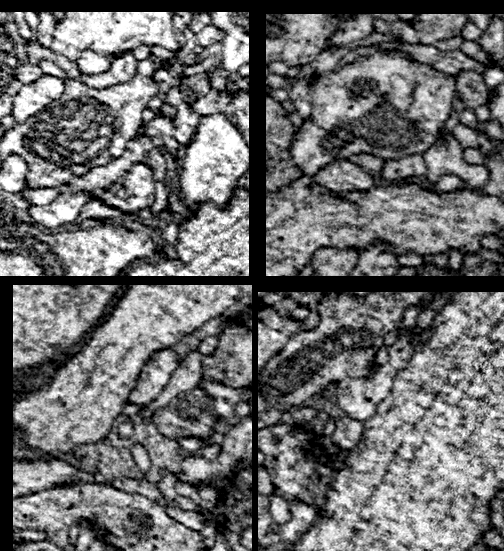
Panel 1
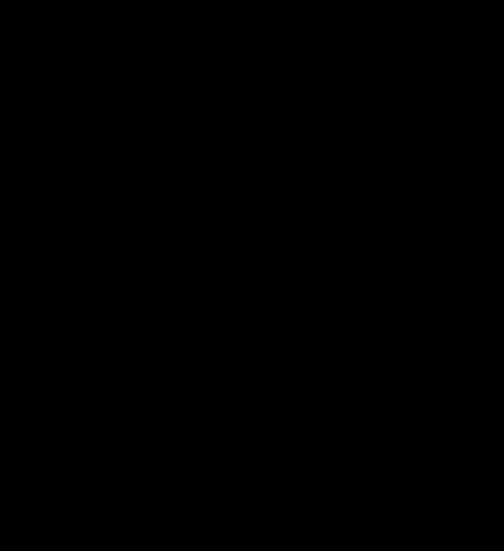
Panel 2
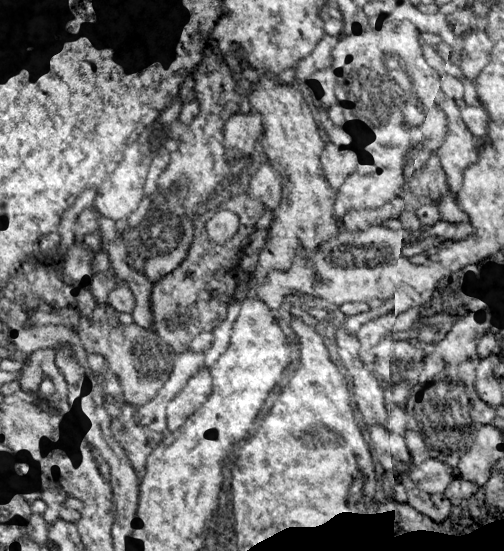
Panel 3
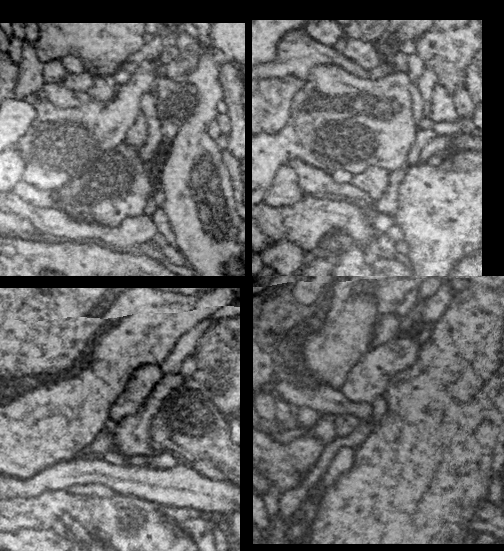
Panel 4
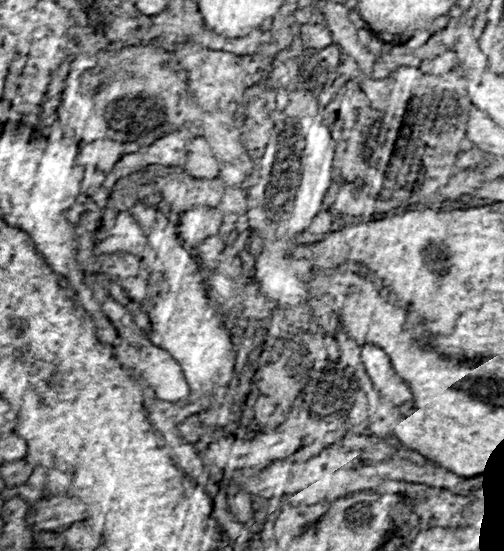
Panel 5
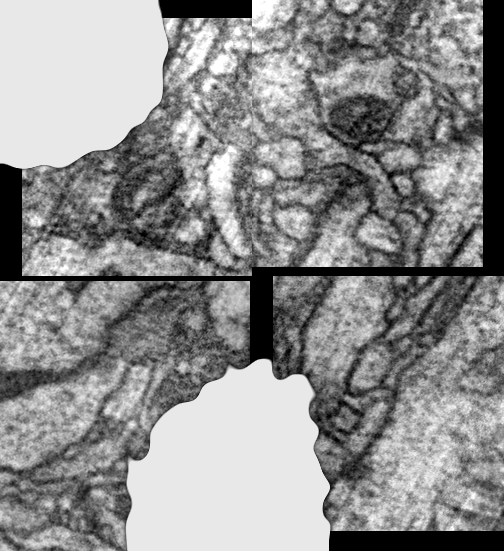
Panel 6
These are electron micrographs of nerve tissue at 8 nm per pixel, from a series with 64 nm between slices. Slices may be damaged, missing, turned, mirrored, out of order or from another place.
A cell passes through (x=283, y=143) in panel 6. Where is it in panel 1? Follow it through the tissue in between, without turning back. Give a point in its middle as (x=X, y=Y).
(x=342, y=177)

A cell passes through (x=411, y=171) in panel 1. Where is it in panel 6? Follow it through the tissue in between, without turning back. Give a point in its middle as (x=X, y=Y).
(x=401, y=161)

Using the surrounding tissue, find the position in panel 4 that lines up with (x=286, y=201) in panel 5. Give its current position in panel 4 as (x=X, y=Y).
(x=210, y=234)

